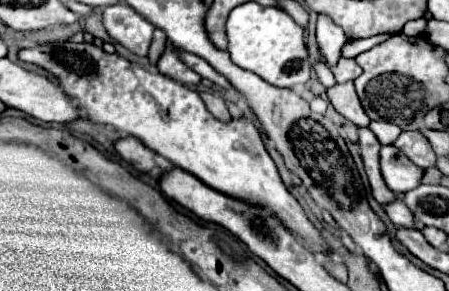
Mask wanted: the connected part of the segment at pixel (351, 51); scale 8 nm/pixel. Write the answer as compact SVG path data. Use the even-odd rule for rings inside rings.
M379 34L379 36L369 38L369 40L347 40L347 44L343 44L343 52L341 52L341 56L355 58L355 56L359 56L361 52L365 52L365 50L373 48L373 44L385 42L389 36L392 36L392 34L385 34L385 36L383 36L383 34Z

